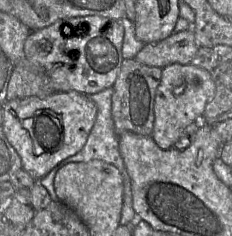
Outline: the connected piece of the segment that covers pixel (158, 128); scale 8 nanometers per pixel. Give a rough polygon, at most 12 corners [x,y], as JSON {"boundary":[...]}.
{"boundary":[[162,68],[152,138],[171,149],[214,97],[211,74]]}

